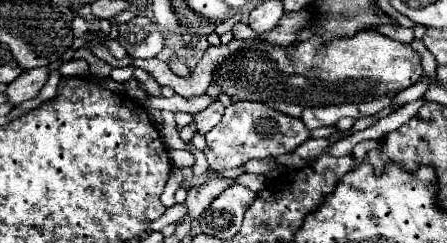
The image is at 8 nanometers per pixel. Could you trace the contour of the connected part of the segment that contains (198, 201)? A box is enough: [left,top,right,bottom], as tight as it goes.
[184,178,234,220]

